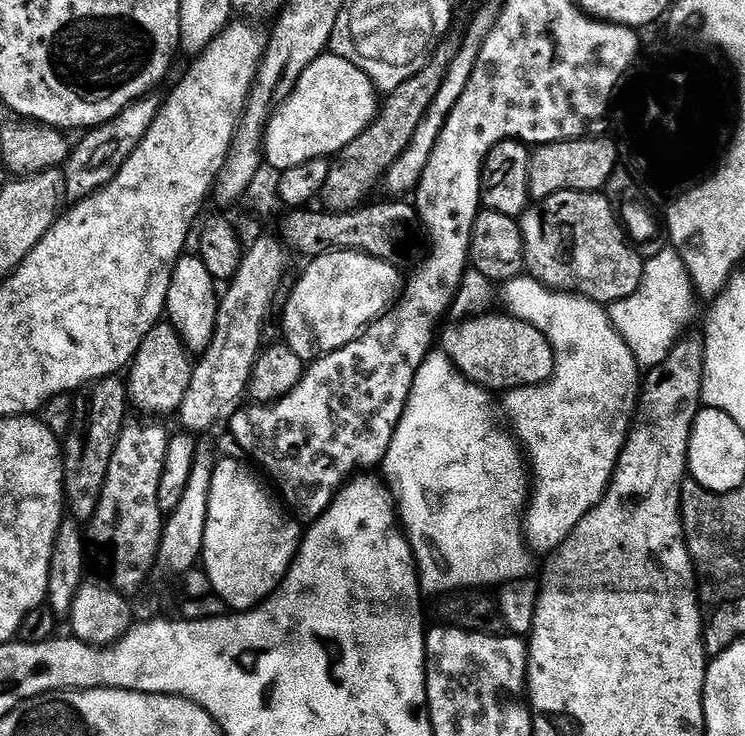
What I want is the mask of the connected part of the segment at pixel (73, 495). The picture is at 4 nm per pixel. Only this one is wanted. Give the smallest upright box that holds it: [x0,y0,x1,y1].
[62,374,130,522]

